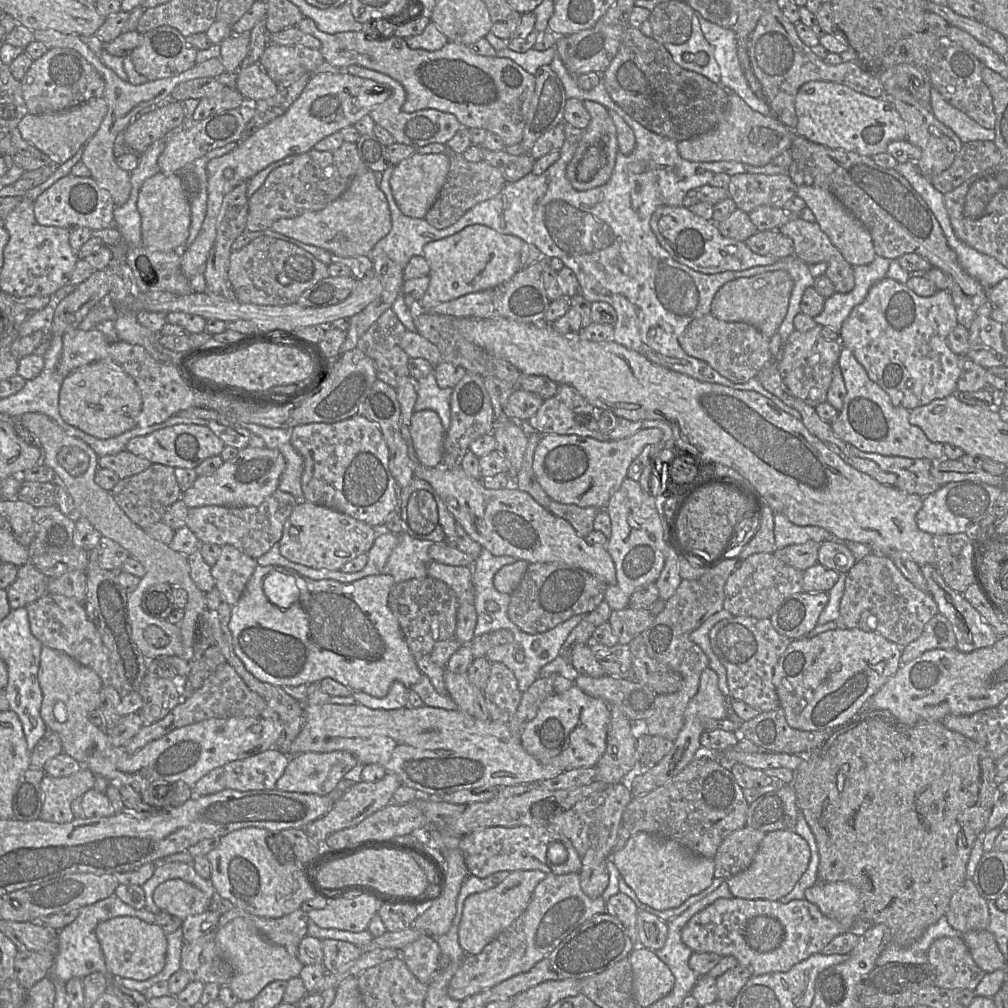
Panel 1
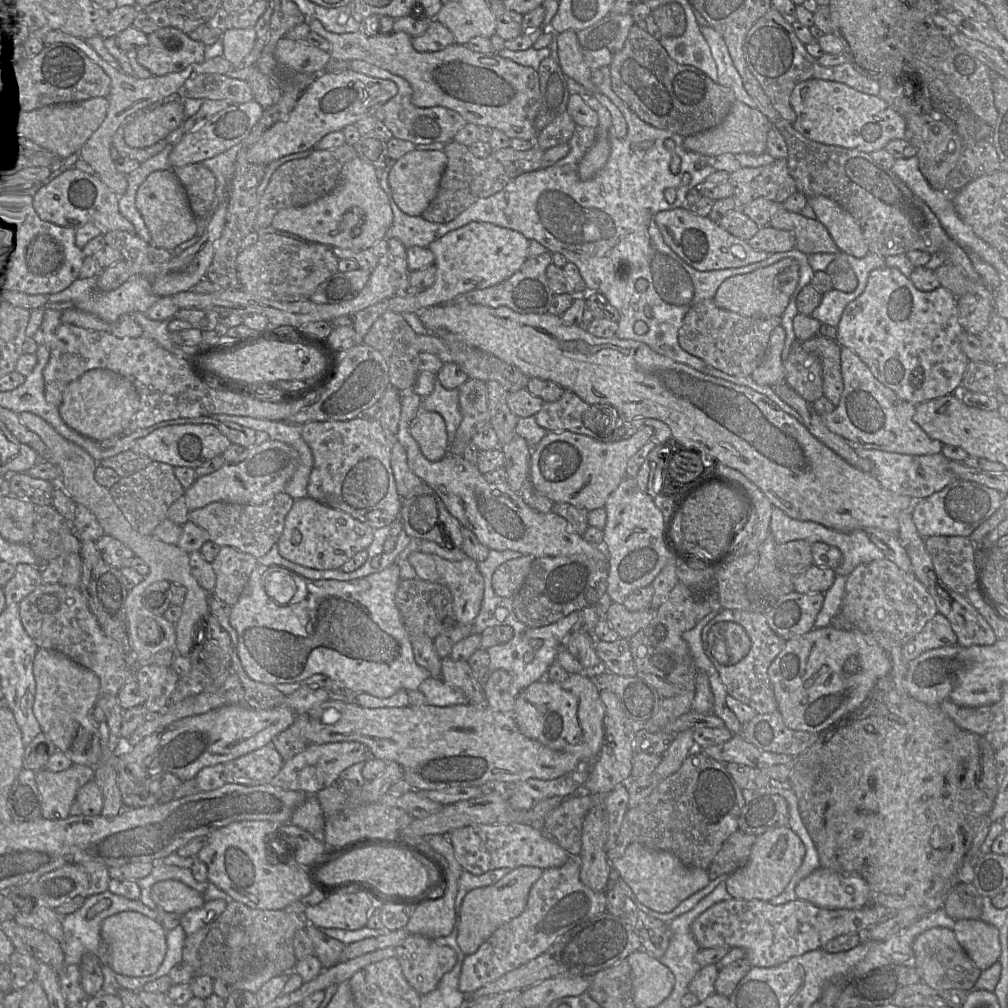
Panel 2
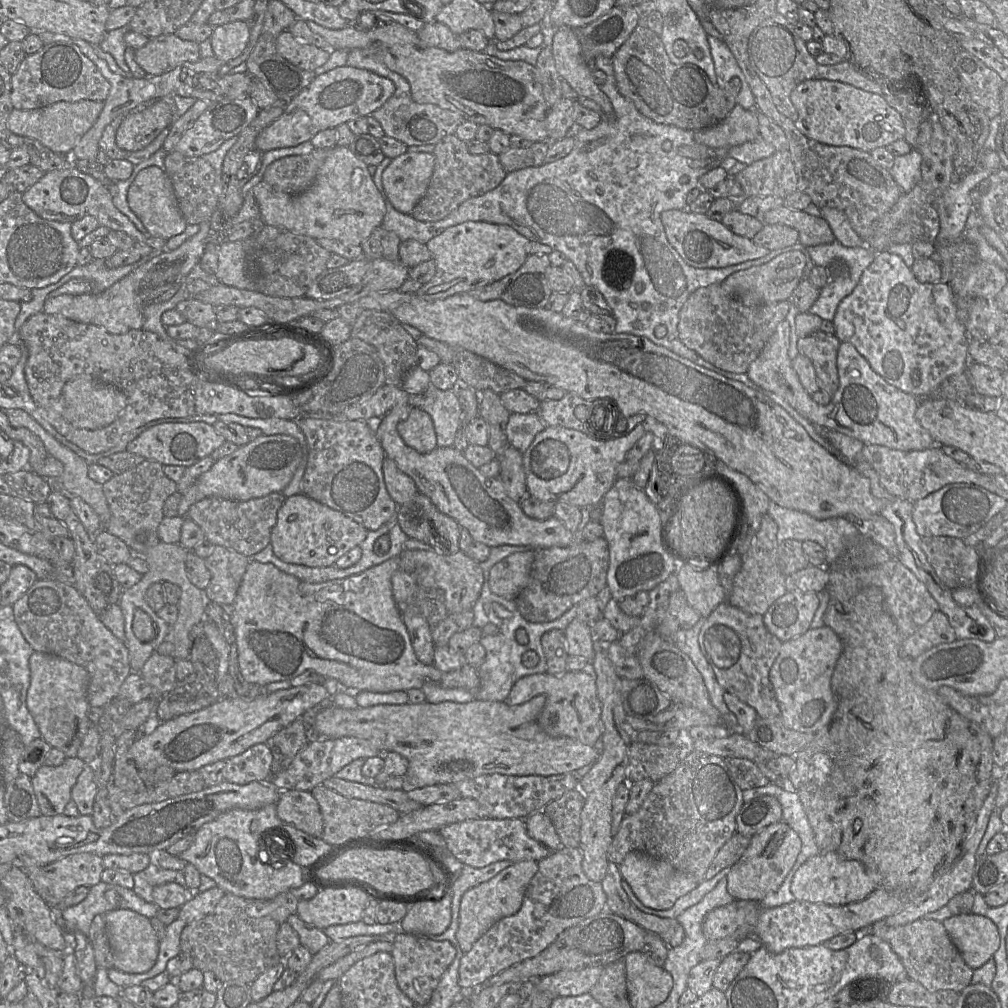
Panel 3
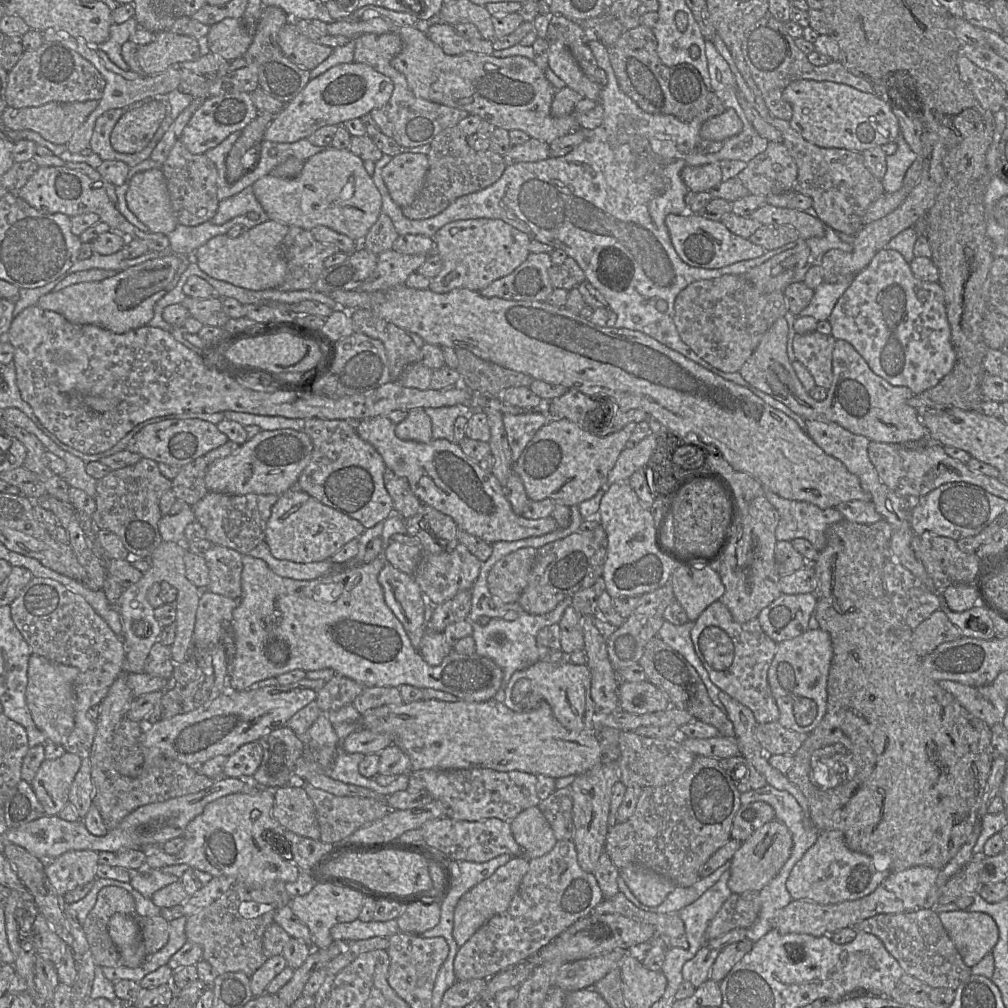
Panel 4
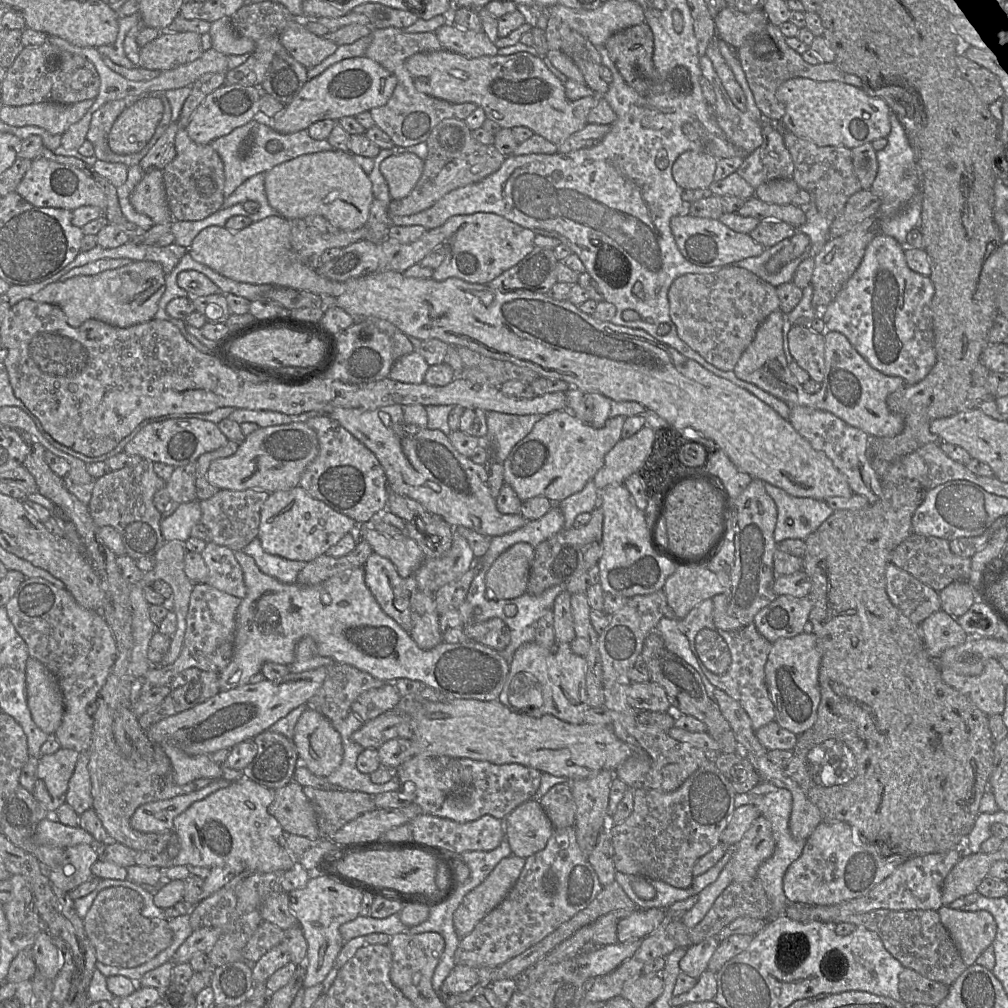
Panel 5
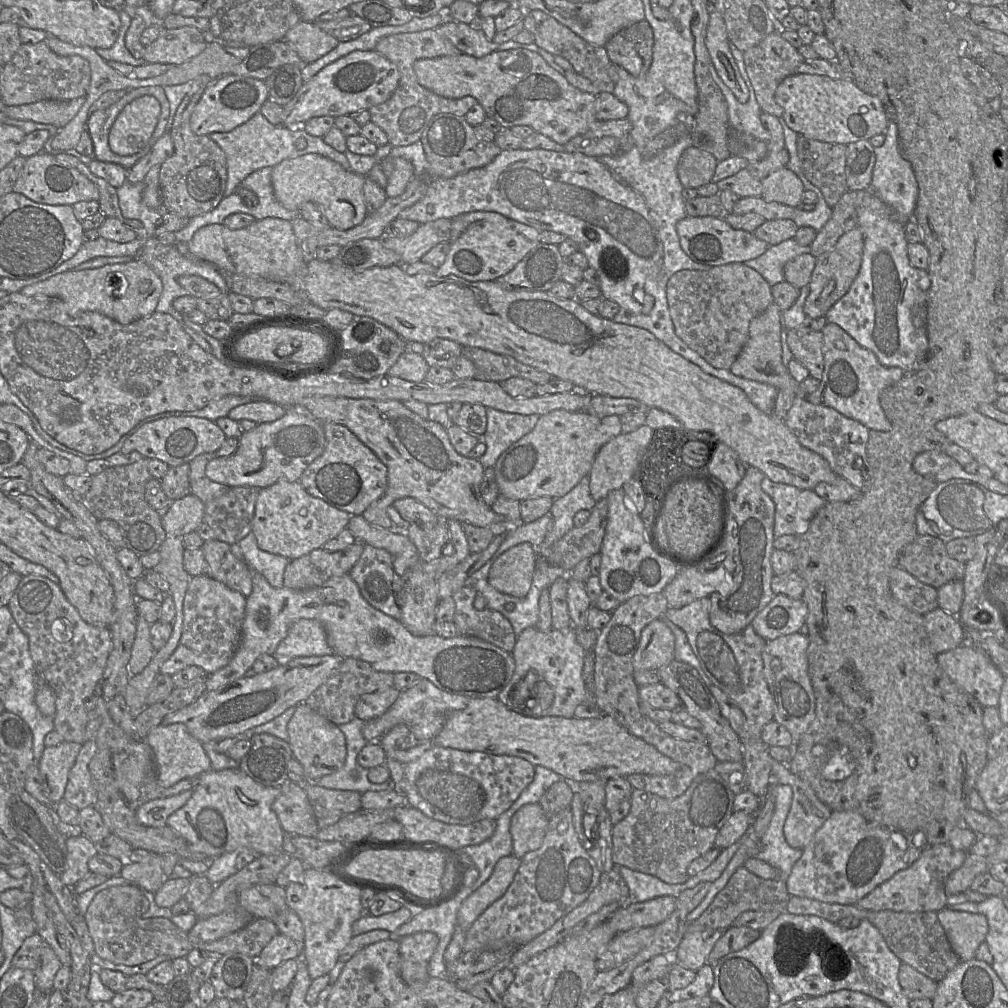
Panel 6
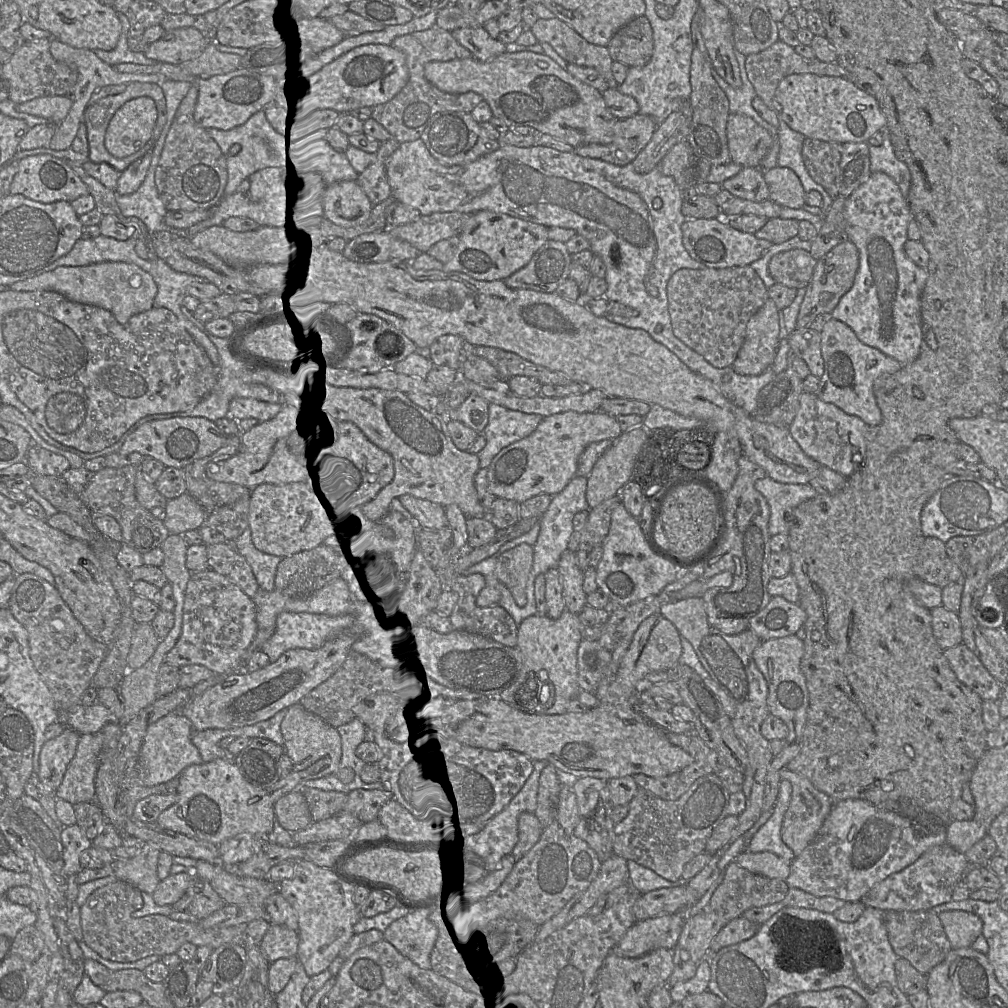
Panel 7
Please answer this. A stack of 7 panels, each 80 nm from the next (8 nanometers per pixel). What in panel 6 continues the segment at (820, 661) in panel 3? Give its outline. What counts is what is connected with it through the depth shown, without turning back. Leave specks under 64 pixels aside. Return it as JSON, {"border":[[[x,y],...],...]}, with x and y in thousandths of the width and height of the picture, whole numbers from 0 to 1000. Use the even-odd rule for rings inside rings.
{"border":[[[790,627],[761,636],[756,646],[758,671],[768,693],[768,714],[785,728],[785,751],[788,750],[794,732],[809,712],[809,689],[802,667],[802,640],[802,631]]]}

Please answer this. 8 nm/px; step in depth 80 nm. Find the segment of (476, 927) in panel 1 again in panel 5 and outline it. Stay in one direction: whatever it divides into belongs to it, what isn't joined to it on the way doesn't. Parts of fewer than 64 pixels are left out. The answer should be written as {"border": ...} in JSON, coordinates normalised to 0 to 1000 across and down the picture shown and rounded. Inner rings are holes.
{"border":[[[499,851],[473,880],[463,886],[450,905],[449,916],[455,933],[466,927],[473,916],[491,902],[511,878],[521,851]]]}

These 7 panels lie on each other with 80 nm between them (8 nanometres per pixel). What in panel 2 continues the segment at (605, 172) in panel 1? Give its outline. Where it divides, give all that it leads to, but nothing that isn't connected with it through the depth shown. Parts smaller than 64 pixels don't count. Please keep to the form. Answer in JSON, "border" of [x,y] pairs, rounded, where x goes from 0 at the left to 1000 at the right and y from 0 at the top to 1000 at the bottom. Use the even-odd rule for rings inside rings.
{"border":[[[585,92],[577,94],[579,101],[588,108],[594,118],[589,143],[582,149],[573,165],[577,180],[587,178],[602,162],[605,154],[604,128],[607,125],[605,112]]]}

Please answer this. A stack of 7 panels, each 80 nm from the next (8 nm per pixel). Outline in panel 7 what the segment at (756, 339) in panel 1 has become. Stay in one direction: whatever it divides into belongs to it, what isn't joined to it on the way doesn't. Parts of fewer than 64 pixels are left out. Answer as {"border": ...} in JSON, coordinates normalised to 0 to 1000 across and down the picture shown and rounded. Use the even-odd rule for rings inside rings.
{"border":[[[744,263],[671,269],[662,282],[669,332],[710,365],[726,363],[743,316],[763,297],[762,286]]]}

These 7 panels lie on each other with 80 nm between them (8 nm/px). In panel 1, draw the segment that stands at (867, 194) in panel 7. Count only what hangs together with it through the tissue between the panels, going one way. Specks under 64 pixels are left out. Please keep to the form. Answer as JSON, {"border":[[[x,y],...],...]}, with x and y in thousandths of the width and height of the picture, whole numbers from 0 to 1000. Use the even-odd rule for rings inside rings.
{"border":[[[878,275],[864,285],[858,298],[836,319],[832,338],[846,349],[862,375],[882,392],[886,402],[904,408],[949,390],[956,355],[944,349],[939,341],[939,334],[949,321],[948,305],[941,289],[931,288],[925,294],[915,295],[900,283]]]}

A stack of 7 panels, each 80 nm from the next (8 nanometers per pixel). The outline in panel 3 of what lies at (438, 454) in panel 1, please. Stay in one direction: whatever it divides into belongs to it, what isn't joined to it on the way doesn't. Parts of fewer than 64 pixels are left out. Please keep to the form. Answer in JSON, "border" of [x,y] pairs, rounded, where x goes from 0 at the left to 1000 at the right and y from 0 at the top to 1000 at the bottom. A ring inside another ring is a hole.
{"border":[[[409,405],[405,415],[395,420],[394,428],[404,441],[418,450],[426,449],[434,443],[430,417],[417,405]]]}

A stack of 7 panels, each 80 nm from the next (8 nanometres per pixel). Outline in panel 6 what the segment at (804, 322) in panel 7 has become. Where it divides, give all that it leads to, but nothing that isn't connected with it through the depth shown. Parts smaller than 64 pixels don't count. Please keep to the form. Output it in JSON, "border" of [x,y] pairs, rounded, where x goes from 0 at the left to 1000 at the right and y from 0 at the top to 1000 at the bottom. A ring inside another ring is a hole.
{"border":[[[848,225],[835,233],[823,248],[810,256],[810,264],[802,282],[804,290],[798,302],[798,311],[802,316],[818,313],[820,309],[842,289],[854,265],[856,246],[856,231],[853,226]]]}

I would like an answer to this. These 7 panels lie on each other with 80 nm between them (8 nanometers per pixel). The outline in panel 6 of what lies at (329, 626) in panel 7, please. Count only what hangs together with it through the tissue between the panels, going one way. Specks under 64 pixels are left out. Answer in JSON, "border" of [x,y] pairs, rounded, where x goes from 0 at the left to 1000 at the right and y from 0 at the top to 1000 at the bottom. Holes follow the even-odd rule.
{"border":[[[311,614],[292,617],[285,631],[278,637],[271,651],[277,660],[285,659],[293,652],[320,651],[331,649],[325,640],[319,619]]]}

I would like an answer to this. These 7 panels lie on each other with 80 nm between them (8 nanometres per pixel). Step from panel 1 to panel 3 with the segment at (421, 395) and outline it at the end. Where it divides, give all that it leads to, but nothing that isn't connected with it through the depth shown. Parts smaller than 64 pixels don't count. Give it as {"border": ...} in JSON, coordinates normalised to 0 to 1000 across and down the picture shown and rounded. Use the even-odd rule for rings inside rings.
{"border":[[[428,381],[420,391],[418,406],[430,417],[434,442],[449,442],[454,426],[461,423],[453,386],[437,387]]]}

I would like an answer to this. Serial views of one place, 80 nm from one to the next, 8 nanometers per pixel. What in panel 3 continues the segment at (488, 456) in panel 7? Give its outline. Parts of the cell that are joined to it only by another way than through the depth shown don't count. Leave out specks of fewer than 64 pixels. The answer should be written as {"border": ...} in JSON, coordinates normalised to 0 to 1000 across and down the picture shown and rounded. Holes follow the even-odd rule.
{"border":[[[533,409],[523,411],[507,410],[502,423],[505,441],[520,449],[531,433],[542,424],[543,422]]]}

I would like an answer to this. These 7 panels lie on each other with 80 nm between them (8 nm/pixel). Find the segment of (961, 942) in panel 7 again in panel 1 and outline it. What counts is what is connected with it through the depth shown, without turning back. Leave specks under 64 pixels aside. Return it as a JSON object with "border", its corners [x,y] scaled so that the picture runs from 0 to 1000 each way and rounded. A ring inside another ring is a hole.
{"border":[[[967,923],[953,927],[969,958],[977,965],[997,961],[996,949],[980,923]]]}

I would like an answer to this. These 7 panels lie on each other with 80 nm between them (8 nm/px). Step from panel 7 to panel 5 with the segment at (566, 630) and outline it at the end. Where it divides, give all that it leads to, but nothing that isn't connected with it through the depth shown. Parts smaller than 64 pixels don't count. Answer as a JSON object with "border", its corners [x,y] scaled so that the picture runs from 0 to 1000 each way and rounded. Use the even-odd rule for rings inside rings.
{"border":[[[532,637],[521,638],[510,648],[505,667],[493,693],[510,707],[532,712],[546,708],[566,718],[578,718],[580,717],[579,708],[585,702],[581,684],[581,667],[581,653],[570,649],[564,638],[555,637],[548,644],[537,642]],[[517,667],[527,668],[534,675],[539,692],[539,697],[535,703],[518,706],[505,695],[506,680],[510,672]]]}

